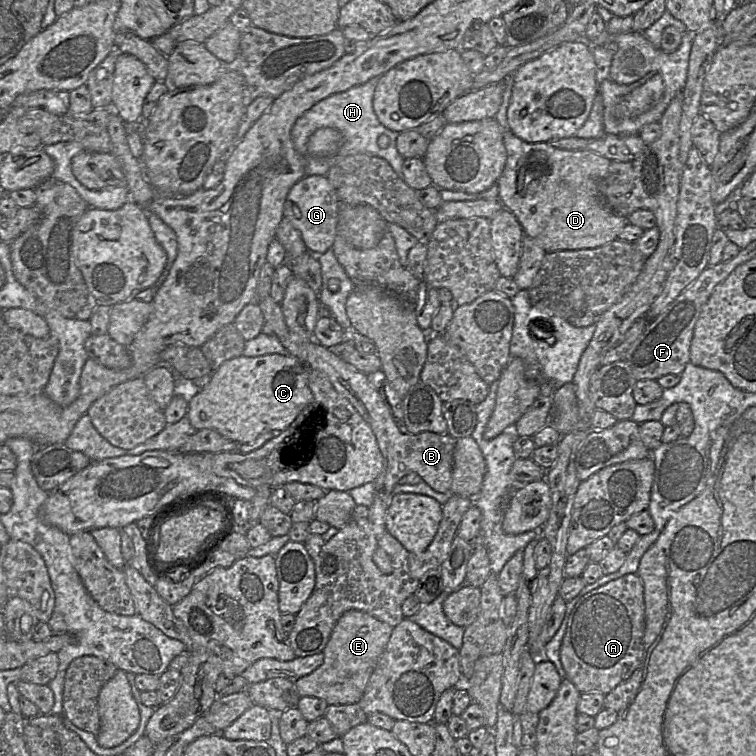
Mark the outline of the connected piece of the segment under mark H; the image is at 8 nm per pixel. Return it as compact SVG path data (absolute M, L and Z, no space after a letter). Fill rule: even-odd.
M374 77L364 84L333 94L316 103L297 119L292 128L291 136L295 149L303 156L307 156L307 142L317 129L324 127L334 128L340 131L343 136L341 147L334 156L307 156L305 161L306 176L326 175L338 158L363 153L386 159L396 173L403 177L402 166L405 158L398 151L398 138L401 132L394 131L385 126L379 120L373 108L374 93L379 79L380 77ZM381 135L388 135L391 138L391 144L387 148L381 148L378 145L378 138Z

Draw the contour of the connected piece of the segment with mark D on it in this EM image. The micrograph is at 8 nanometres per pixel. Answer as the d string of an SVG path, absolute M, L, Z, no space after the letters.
M505 132L507 148L506 167L498 181L499 200L505 208L521 220L525 237L531 237L547 253L561 250L595 249L618 238L629 223L628 218L617 215L601 200L599 182L608 174L611 160L592 151L565 150L549 142L528 142L515 132Z

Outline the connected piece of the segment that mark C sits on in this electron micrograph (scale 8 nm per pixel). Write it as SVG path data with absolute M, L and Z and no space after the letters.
M268 354L255 357L244 355L225 361L211 374L211 382L189 402L187 417L196 430L208 429L240 444L251 443L271 431L285 431L300 414L314 402L309 388L310 368L291 355Z

